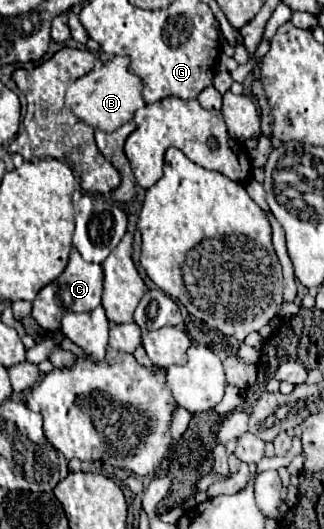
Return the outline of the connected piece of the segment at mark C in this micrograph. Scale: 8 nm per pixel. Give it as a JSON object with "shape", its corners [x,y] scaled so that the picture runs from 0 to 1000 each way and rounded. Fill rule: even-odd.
{"shape":[[[222,471],[216,474],[216,493],[210,493],[198,516],[173,531],[160,531],[154,539],[142,539],[111,558],[111,565],[99,569],[99,592],[93,592],[93,599],[123,618],[130,633],[185,626],[185,603],[204,592],[216,592],[216,588],[247,592],[247,588],[284,588],[284,584],[296,584],[309,577],[309,561],[315,561],[315,531],[321,531],[315,505],[302,497],[259,493],[247,478],[235,471]]]}

